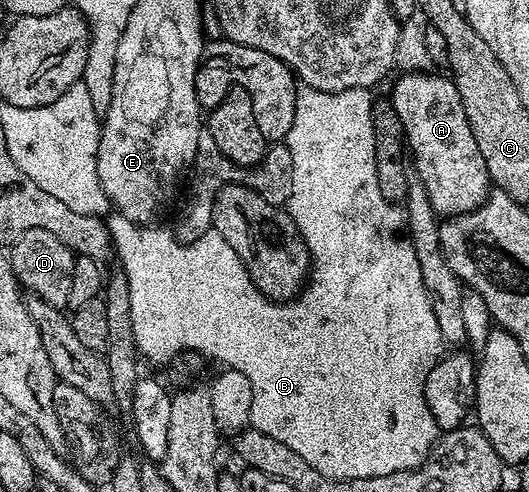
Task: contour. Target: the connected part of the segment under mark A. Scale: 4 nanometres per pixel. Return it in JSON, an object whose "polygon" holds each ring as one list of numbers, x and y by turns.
{"polygon":[[409,71,401,75,393,89,391,104,405,128,408,152,413,152,417,160,415,174,426,188,431,209,442,218,452,219,482,205,491,190,491,180,455,83,448,76,436,77,425,72]]}

